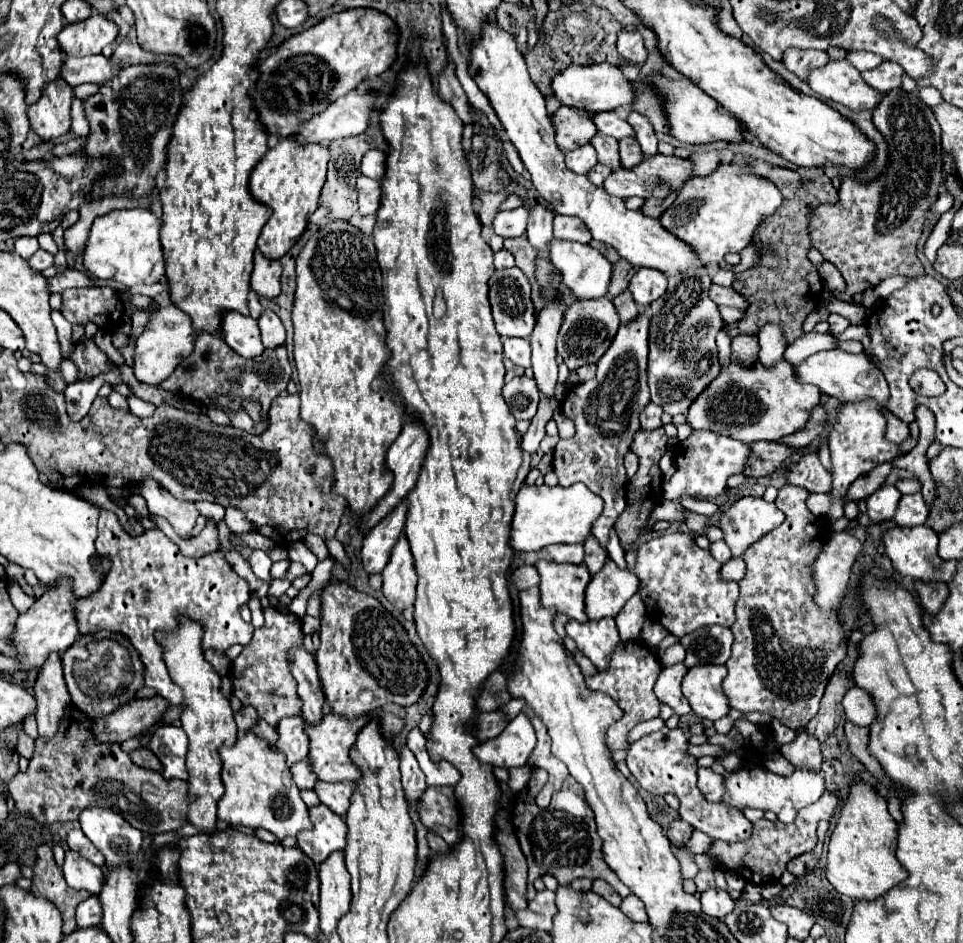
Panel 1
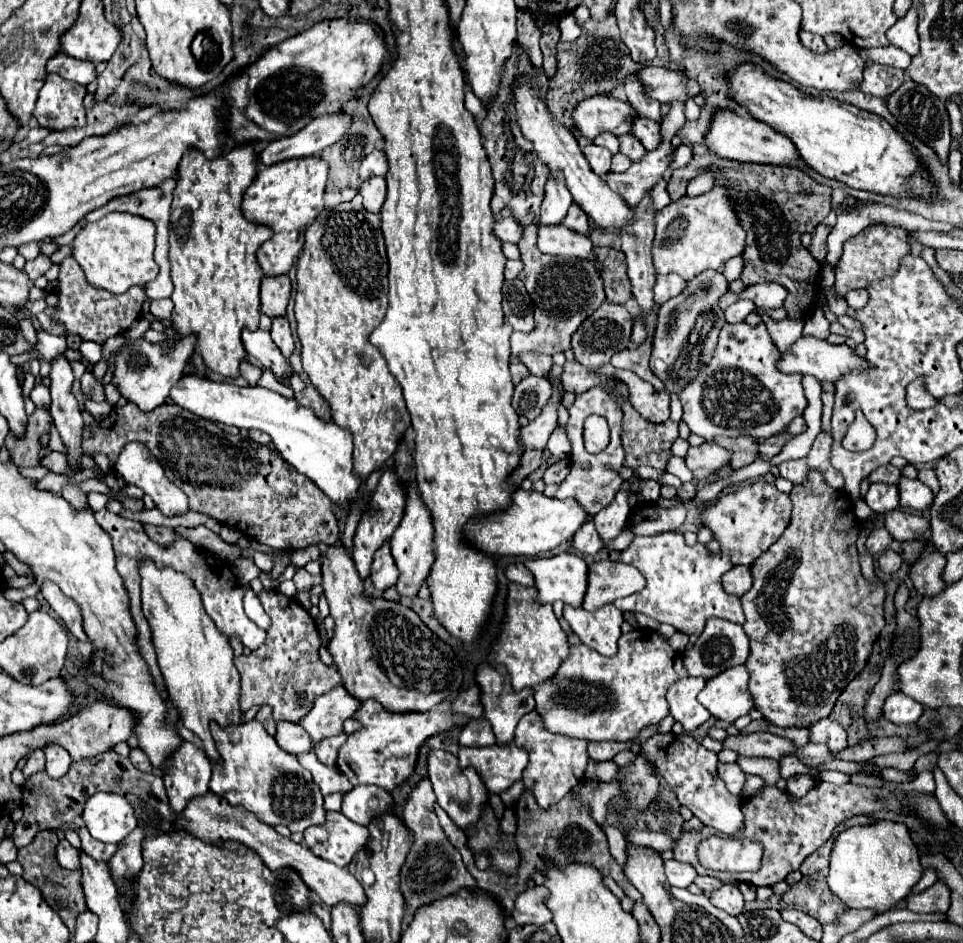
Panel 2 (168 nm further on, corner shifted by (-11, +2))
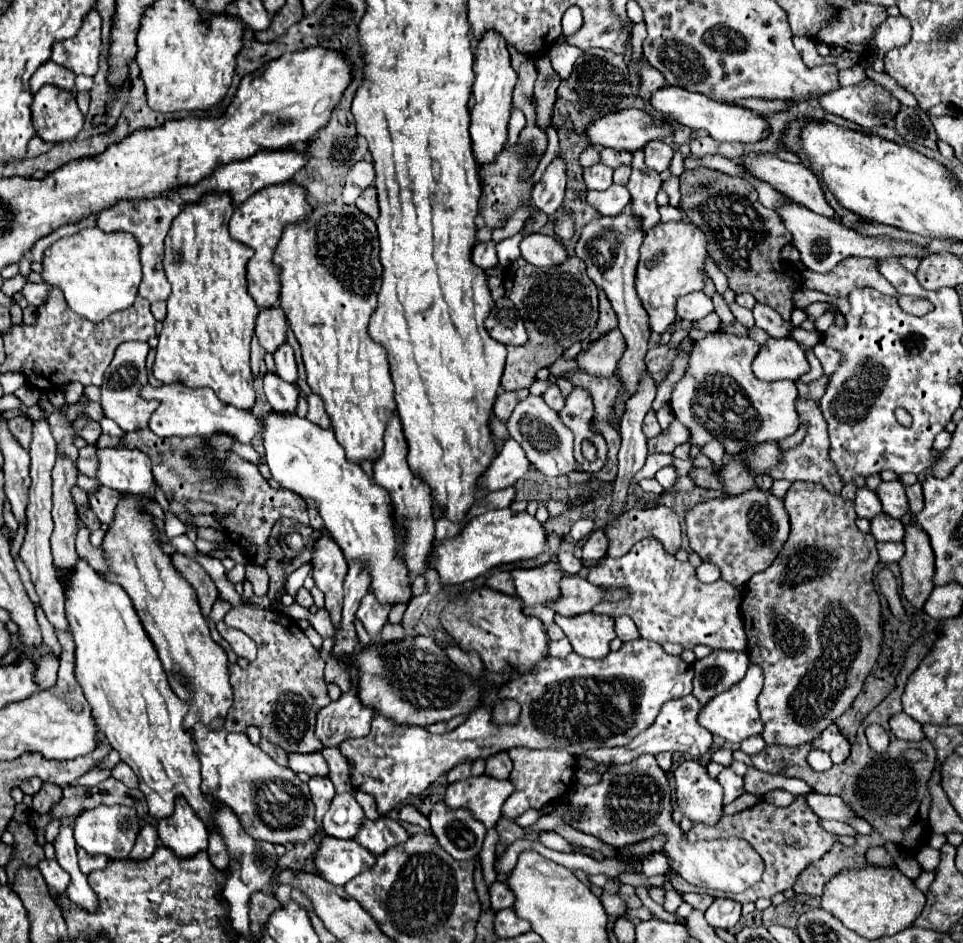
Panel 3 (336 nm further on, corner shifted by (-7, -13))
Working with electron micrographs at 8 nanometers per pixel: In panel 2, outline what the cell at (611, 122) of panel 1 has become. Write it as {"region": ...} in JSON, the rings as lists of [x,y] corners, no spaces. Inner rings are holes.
{"region":[[[636,117],[632,121],[632,135],[640,139],[648,151],[652,151],[660,143],[660,125],[652,125],[652,121],[644,121],[642,117]]]}

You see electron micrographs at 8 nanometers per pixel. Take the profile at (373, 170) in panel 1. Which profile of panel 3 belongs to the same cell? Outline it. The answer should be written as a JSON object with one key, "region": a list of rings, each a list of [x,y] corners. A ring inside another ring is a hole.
{"region":[[[360,160],[358,164],[354,164],[348,174],[346,174],[346,182],[344,182],[344,202],[346,204],[354,204],[354,200],[360,196],[360,192],[364,188],[368,188],[368,184],[374,182],[374,164],[372,162],[364,162]]]}

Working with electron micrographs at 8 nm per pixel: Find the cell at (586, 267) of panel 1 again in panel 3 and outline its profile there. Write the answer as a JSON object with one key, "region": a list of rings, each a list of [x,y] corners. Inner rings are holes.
{"region":[[[528,234],[520,244],[520,252],[528,264],[538,268],[562,264],[562,260],[568,256],[558,240],[544,234]]]}

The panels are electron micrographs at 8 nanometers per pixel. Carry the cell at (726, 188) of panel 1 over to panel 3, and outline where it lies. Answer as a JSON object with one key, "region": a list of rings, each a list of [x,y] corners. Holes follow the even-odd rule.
{"region":[[[666,222],[656,224],[644,236],[640,246],[640,260],[636,268],[636,292],[650,316],[650,330],[656,334],[664,334],[664,330],[676,318],[676,300],[684,294],[696,292],[704,288],[704,258],[708,258],[706,240],[700,228],[694,224],[682,222]]]}

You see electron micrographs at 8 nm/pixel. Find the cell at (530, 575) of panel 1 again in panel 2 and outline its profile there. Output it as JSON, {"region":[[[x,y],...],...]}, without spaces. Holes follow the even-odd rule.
{"region":[[[512,563],[512,565],[508,565],[508,569],[506,569],[506,577],[510,579],[510,581],[514,581],[514,583],[520,583],[520,585],[534,585],[534,577],[532,577],[532,573],[524,567],[524,563]]]}

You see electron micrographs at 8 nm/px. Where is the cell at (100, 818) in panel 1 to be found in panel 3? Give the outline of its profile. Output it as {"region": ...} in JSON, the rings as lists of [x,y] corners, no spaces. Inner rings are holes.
{"region":[[[114,804],[114,806],[96,806],[92,810],[84,810],[76,816],[74,822],[74,840],[88,854],[104,854],[112,860],[124,860],[130,856],[136,836],[140,832],[140,820],[134,808]]]}

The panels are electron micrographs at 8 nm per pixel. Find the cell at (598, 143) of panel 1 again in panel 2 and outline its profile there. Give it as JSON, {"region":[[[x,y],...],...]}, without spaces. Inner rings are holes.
{"region":[[[600,133],[600,135],[594,139],[594,143],[596,143],[596,145],[600,145],[600,147],[610,149],[612,153],[618,153],[618,151],[620,151],[618,137],[616,137],[616,135],[612,135],[612,133]]]}

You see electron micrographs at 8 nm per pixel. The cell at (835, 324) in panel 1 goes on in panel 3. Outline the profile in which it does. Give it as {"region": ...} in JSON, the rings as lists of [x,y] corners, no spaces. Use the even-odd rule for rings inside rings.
{"region":[[[786,200],[784,206],[774,208],[778,216],[782,218],[786,230],[792,234],[792,246],[800,252],[800,260],[806,264],[806,268],[814,272],[830,272],[840,260],[848,256],[868,256],[874,260],[896,260],[900,256],[914,256],[914,258],[924,258],[924,250],[916,244],[906,244],[906,242],[892,242],[890,238],[868,238],[862,236],[856,230],[846,228],[842,222],[836,222],[832,218],[818,216],[804,208],[802,204],[794,204],[792,200]]]}

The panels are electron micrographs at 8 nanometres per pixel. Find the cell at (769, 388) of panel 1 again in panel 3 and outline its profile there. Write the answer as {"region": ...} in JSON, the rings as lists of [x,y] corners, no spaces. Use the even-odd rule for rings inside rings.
{"region":[[[712,332],[694,342],[690,366],[688,366],[686,374],[682,376],[682,380],[674,384],[672,400],[670,400],[674,416],[692,432],[690,444],[704,446],[712,438],[718,438],[722,442],[722,446],[726,448],[726,454],[738,454],[746,446],[772,442],[772,440],[778,442],[778,440],[792,436],[798,430],[800,422],[798,422],[796,408],[794,408],[798,390],[796,390],[794,382],[788,382],[788,380],[762,382],[762,380],[758,380],[750,368],[754,356],[756,356],[756,348],[760,348],[758,342],[754,342],[746,336],[740,338],[740,336],[728,334],[728,332]]]}

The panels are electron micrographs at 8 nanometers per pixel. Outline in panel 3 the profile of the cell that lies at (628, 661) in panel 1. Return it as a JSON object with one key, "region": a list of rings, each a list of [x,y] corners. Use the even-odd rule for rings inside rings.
{"region":[[[636,638],[624,642],[618,652],[610,652],[600,660],[588,660],[570,652],[566,658],[544,658],[536,664],[530,674],[522,674],[508,684],[504,684],[498,692],[500,700],[516,700],[520,704],[520,720],[516,724],[492,724],[492,704],[476,708],[464,724],[448,734],[430,734],[420,726],[396,724],[390,718],[378,714],[372,722],[372,730],[364,738],[350,738],[340,744],[342,754],[354,762],[350,782],[356,790],[368,792],[376,798],[378,812],[386,816],[394,806],[404,802],[410,796],[422,794],[436,778],[450,772],[452,768],[470,762],[470,760],[486,760],[494,752],[508,752],[510,748],[564,748],[578,756],[584,750],[604,748],[604,746],[624,746],[632,742],[640,732],[650,728],[664,706],[664,702],[672,698],[682,698],[692,694],[692,678],[694,668],[688,666],[682,658],[670,656],[662,650],[660,644]]]}

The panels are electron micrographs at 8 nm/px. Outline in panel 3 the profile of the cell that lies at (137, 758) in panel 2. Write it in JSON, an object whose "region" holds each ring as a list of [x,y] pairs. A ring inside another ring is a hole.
{"region":[[[118,762],[116,768],[112,770],[112,776],[116,780],[124,782],[128,788],[138,788],[138,778],[136,778],[136,774],[132,772],[132,768],[126,762]]]}

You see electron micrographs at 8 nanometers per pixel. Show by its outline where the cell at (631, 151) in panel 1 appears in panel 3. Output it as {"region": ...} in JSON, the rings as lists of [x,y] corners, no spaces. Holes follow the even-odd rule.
{"region":[[[602,148],[600,150],[600,162],[610,166],[610,168],[618,168],[622,164],[630,166],[632,164],[632,156],[630,156],[630,152],[616,152],[612,148]]]}

